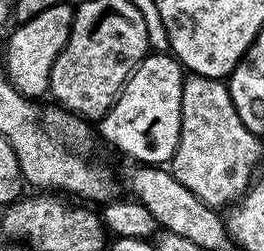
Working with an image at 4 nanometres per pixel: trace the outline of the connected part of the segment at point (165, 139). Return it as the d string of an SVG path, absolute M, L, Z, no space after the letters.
M149 53L127 78L115 104L98 120L99 131L139 165L170 164L179 140L184 68L171 53Z

